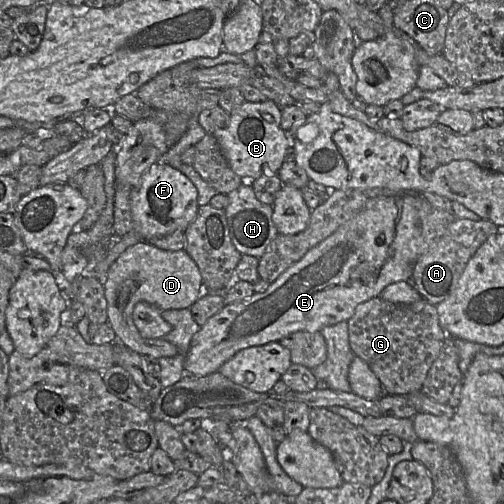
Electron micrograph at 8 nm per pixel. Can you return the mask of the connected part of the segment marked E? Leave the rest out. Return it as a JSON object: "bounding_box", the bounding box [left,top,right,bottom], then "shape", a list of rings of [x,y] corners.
{"bounding_box":[184,193,422,376],"shape":[[[396,193],[368,200],[358,214],[310,249],[301,260],[272,282],[265,292],[255,292],[240,302],[226,304],[193,336],[190,348],[184,355],[186,375],[208,376],[217,372],[225,362],[245,348],[280,342],[297,331],[318,332],[326,326],[347,322],[359,304],[379,297],[389,284],[413,279],[414,264],[417,261],[417,237],[420,235],[420,194],[422,193]]]}

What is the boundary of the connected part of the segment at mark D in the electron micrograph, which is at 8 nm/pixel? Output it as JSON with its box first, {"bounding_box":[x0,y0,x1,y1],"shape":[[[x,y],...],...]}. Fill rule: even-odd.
{"bounding_box":[104,241,204,359],"shape":[[[147,241],[132,245],[117,258],[107,272],[104,288],[108,323],[118,341],[143,356],[156,359],[178,355],[177,347],[162,338],[143,337],[133,321],[134,307],[145,301],[161,310],[190,308],[204,292],[200,270],[186,250],[168,251]]]}

